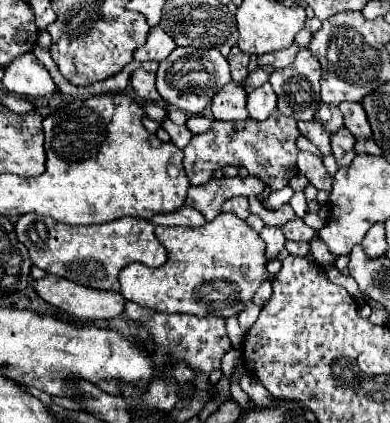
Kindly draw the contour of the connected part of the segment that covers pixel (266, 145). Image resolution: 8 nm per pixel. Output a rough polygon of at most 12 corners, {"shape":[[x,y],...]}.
{"shape":[[214,121],[184,149],[192,185],[248,169],[270,189],[298,173],[296,121]]}

